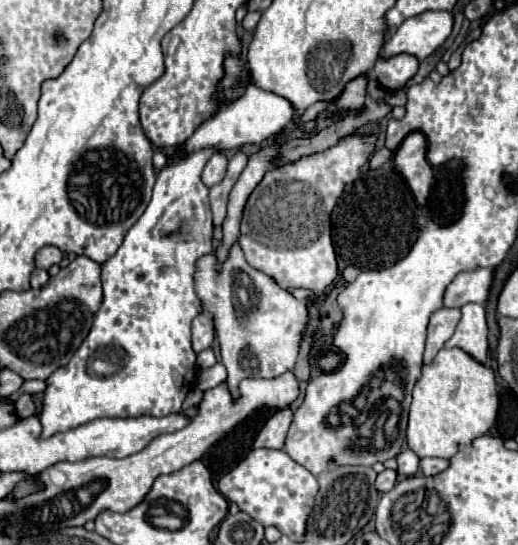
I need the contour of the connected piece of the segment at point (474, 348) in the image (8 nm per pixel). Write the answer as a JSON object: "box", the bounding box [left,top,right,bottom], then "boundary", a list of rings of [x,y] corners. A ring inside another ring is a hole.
{"box":[446,303,488,363],"boundary":[[[468,303],[462,307],[462,319],[454,335],[446,341],[446,347],[460,347],[478,363],[486,363],[488,357],[488,327],[484,307]]]}

